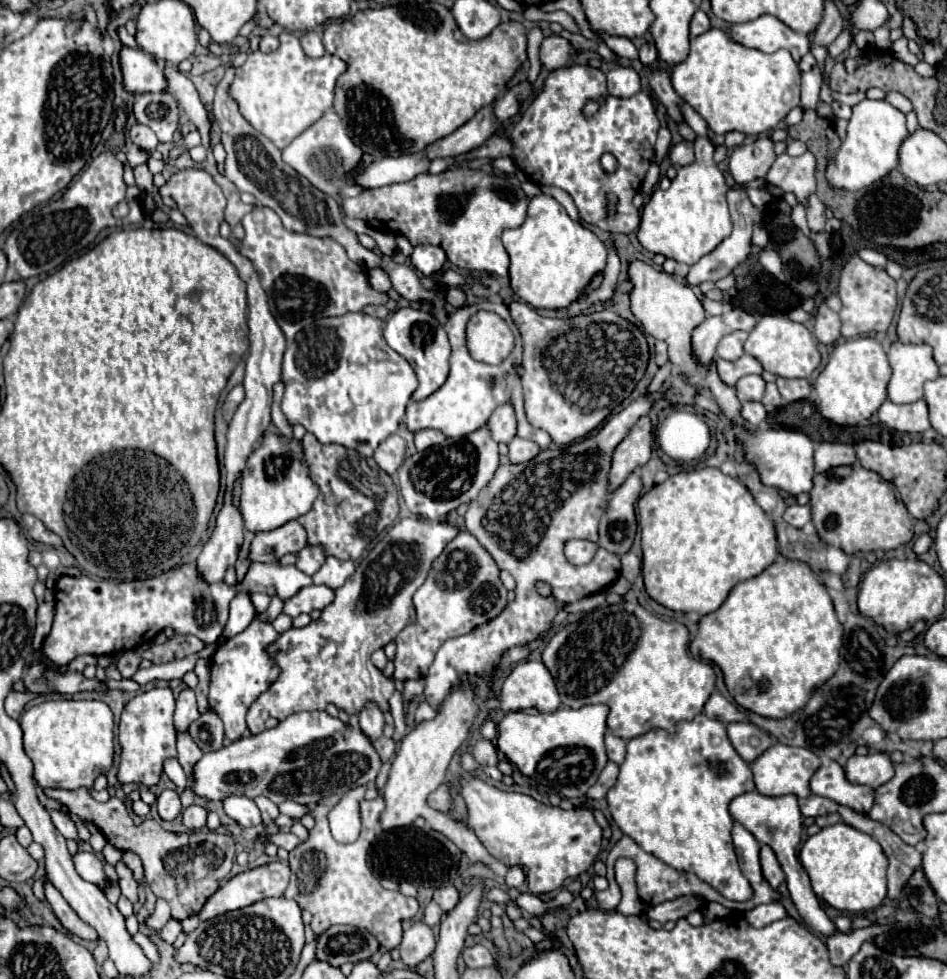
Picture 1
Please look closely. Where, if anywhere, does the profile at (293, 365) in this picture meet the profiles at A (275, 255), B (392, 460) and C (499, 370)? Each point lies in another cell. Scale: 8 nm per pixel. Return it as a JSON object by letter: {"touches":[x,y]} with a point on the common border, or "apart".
{"A":{"touches":[323,318]},"B":{"touches":[383,440]},"C":{"touches":[405,411]}}

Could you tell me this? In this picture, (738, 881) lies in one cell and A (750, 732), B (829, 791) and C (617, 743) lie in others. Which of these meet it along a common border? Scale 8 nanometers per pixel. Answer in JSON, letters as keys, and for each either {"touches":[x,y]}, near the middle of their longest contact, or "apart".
{"A":{"touches":[733,746]},"B":"apart","C":{"touches":[625,753]}}

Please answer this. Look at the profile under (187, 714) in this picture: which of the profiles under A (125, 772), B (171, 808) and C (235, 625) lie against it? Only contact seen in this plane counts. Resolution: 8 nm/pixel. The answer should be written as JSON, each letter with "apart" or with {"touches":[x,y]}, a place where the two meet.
{"A":{"touches":[173,716]},"B":"apart","C":"apart"}

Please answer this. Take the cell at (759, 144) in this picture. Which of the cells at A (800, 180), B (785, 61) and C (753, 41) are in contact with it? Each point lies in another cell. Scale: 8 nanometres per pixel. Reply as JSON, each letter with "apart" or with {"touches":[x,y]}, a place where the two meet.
{"A":{"touches":[770,166]},"B":{"touches":[760,134]},"C":"apart"}

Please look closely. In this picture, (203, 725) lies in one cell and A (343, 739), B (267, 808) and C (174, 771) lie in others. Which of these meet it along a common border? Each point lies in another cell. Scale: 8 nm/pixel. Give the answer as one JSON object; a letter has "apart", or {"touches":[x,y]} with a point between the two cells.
{"A":{"touches":[213,750]},"B":"apart","C":"apart"}

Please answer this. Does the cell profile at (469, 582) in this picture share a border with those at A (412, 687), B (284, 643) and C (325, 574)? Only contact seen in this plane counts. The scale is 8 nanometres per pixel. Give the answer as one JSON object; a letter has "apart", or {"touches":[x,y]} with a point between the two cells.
{"A":{"touches":[412,679]},"B":{"touches":[420,586]},"C":"apart"}

